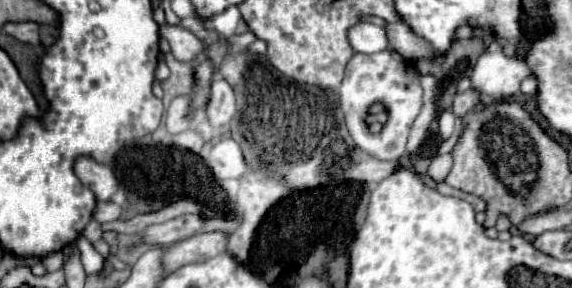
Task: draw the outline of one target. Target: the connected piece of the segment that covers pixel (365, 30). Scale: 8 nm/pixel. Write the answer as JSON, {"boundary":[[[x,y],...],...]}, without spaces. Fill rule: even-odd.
{"boundary":[[[358,23],[348,31],[348,39],[352,49],[358,53],[376,53],[388,47],[384,27],[374,23]]]}

